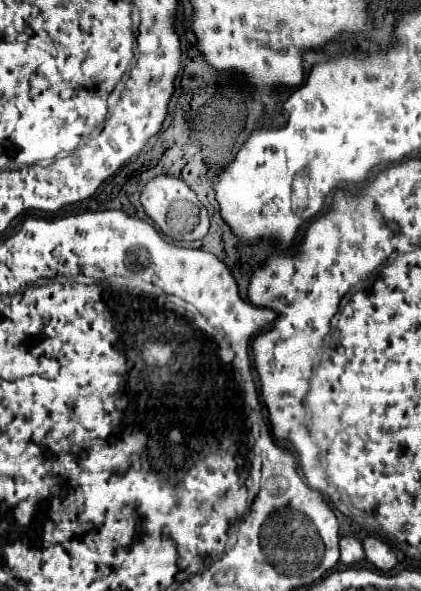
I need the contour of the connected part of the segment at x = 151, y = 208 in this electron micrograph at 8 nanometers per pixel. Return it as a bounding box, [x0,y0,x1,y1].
[140,176,210,242]

